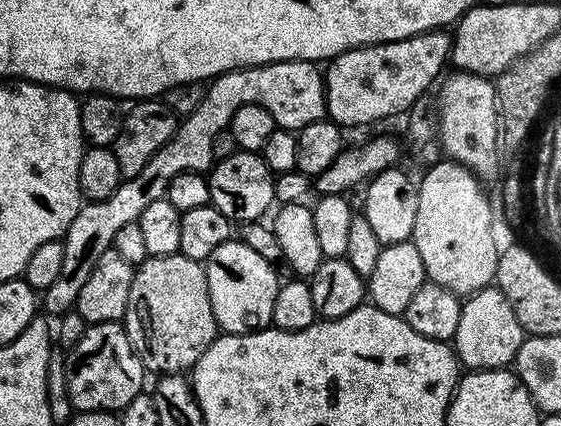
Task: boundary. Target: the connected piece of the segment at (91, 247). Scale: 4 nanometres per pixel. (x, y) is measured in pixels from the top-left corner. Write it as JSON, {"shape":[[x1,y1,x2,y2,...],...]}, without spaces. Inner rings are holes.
{"shape":[[291,59,287,63,266,63,264,67,243,67,236,71,228,71,216,76,208,84,201,104,186,119,180,120,173,138,143,165,135,177,124,180,111,197,103,201,89,201,81,206,75,221,67,229,63,237,63,265,60,266,59,277,43,292,43,307,50,316,60,317,76,304,87,277,91,277,91,269,95,269,95,261,103,257,113,246,115,233,123,229,123,225,135,223,137,218,151,205,151,201,165,198,167,189,175,177,184,171,208,172,215,160,213,142,221,131,232,124,235,113,243,105,259,105,271,113,278,128,294,133,315,121,326,118,325,81,323,71,316,62,303,59]]}

